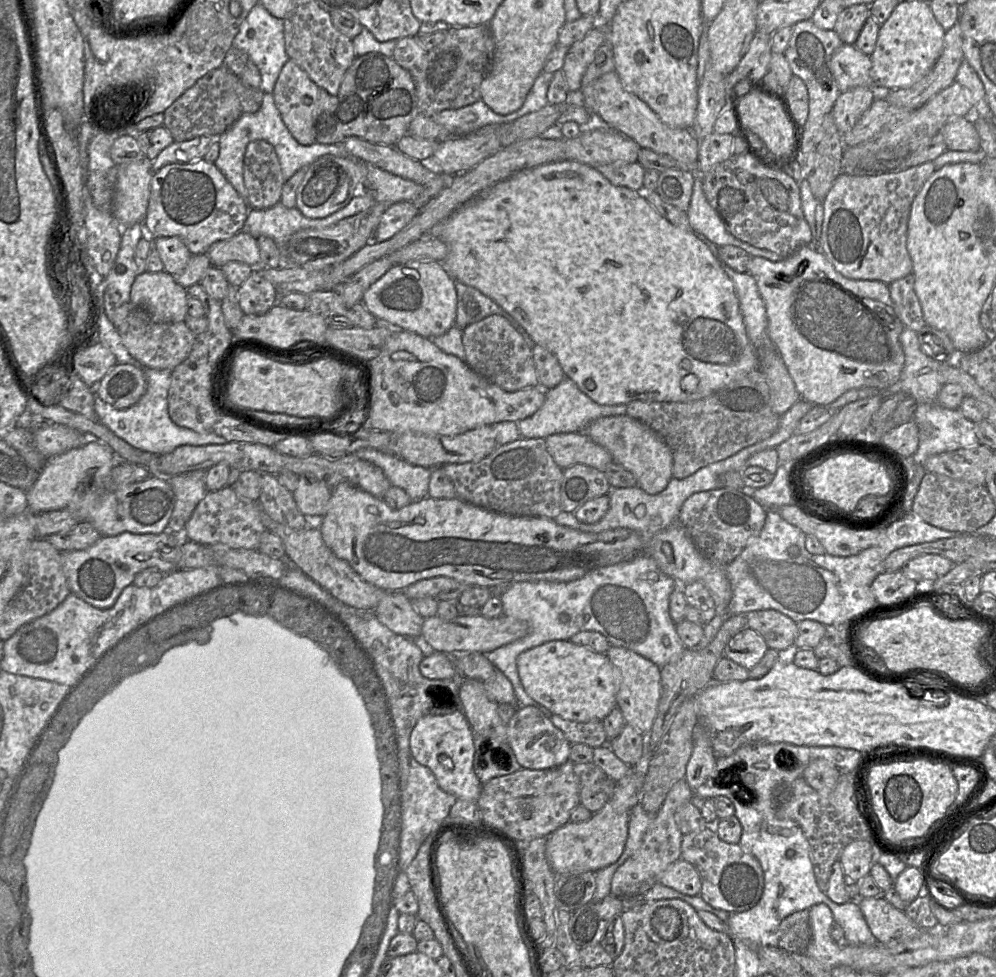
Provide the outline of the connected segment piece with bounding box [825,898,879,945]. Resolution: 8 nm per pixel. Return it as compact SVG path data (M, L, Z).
M829 898L829 904L825 903L833 914L834 922L843 928L844 938L848 944L879 944L869 929L857 900L837 904Z

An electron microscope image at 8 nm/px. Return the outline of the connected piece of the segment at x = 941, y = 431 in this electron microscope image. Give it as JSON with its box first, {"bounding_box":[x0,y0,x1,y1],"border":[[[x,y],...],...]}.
{"bounding_box":[823,327,979,463],"border":[[[905,327],[900,335],[900,342],[905,355],[905,363],[899,379],[886,389],[871,387],[854,388],[846,391],[830,405],[823,405],[833,411],[857,400],[869,398],[879,393],[906,394],[916,400],[913,421],[919,431],[919,444],[913,457],[917,463],[923,463],[929,456],[969,448],[979,444],[975,433],[975,423],[962,415],[958,409],[944,408],[938,404],[938,394],[942,388],[940,361],[925,355],[919,346],[917,332]]]}

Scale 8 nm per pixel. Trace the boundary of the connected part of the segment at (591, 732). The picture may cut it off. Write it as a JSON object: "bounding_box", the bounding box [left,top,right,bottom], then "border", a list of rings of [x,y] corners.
{"bounding_box":[549,714,608,749],"border":[[[554,714],[549,719],[571,744],[586,744],[593,749],[608,744],[602,721],[576,722]]]}

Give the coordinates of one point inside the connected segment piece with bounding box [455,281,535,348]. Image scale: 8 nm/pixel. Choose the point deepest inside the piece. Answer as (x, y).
(472, 306)

